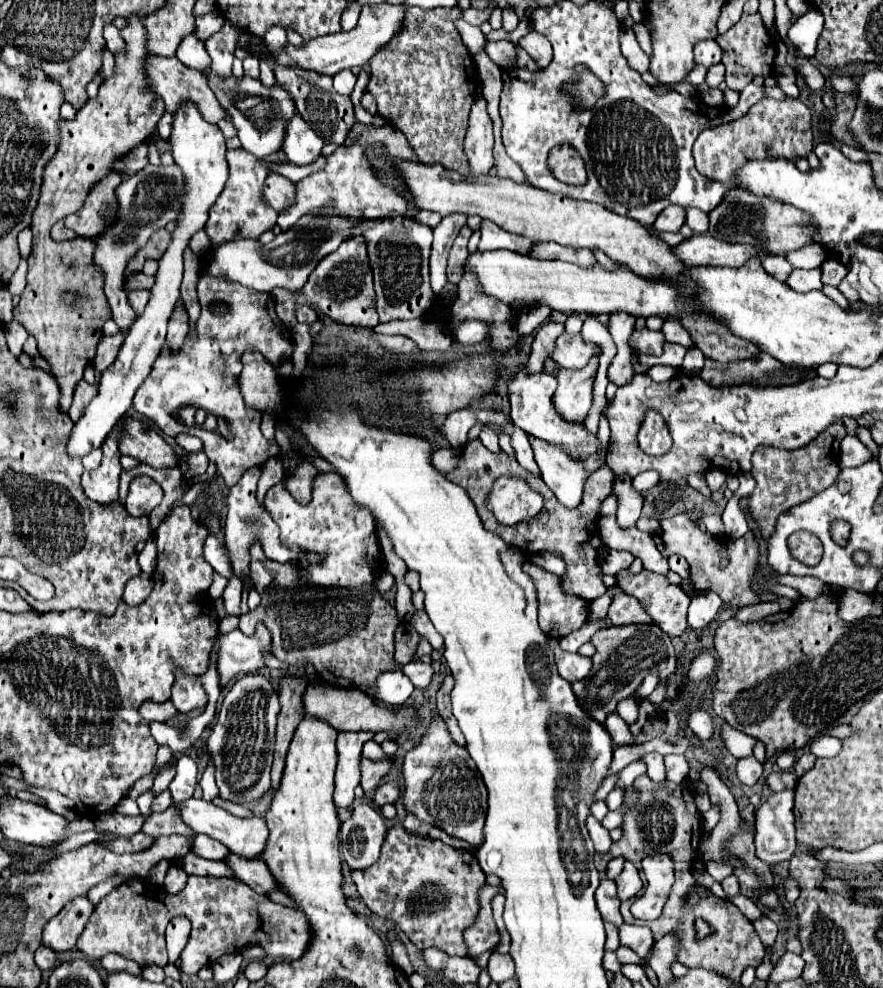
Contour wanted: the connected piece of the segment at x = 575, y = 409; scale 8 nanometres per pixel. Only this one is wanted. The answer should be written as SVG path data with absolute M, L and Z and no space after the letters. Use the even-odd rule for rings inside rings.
M598 354L582 370L566 370L556 362L544 362L544 368L556 372L558 388L554 394L554 408L570 422L584 422L592 406L592 388L598 370Z

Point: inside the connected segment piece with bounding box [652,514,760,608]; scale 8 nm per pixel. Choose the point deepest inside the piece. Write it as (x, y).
(734, 583)

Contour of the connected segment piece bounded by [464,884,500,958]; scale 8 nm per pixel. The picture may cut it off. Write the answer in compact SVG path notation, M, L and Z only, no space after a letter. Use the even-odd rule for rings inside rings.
M484 884L482 890L478 892L478 902L480 902L478 918L464 932L464 942L468 946L470 958L478 958L484 952L492 952L500 942L500 932L492 918L492 906L490 906L490 900L496 892L498 888L488 886L488 884Z

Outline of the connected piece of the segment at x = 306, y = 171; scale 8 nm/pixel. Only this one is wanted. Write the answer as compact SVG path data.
M320 155L318 159L309 165L297 166L292 163L287 164L272 164L270 166L271 172L278 172L282 176L288 178L293 183L296 183L306 176L313 174L322 169L326 164L326 156Z

